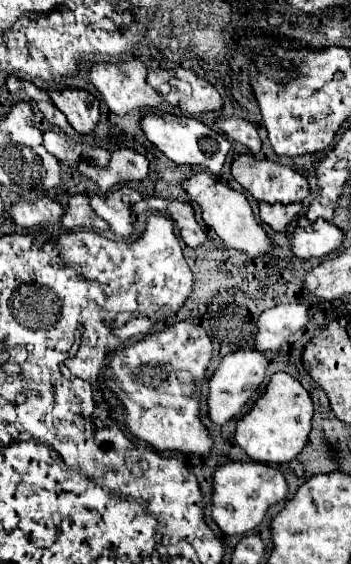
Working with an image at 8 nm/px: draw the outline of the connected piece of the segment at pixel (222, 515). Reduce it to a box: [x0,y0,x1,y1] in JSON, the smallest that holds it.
[211,461,287,535]

